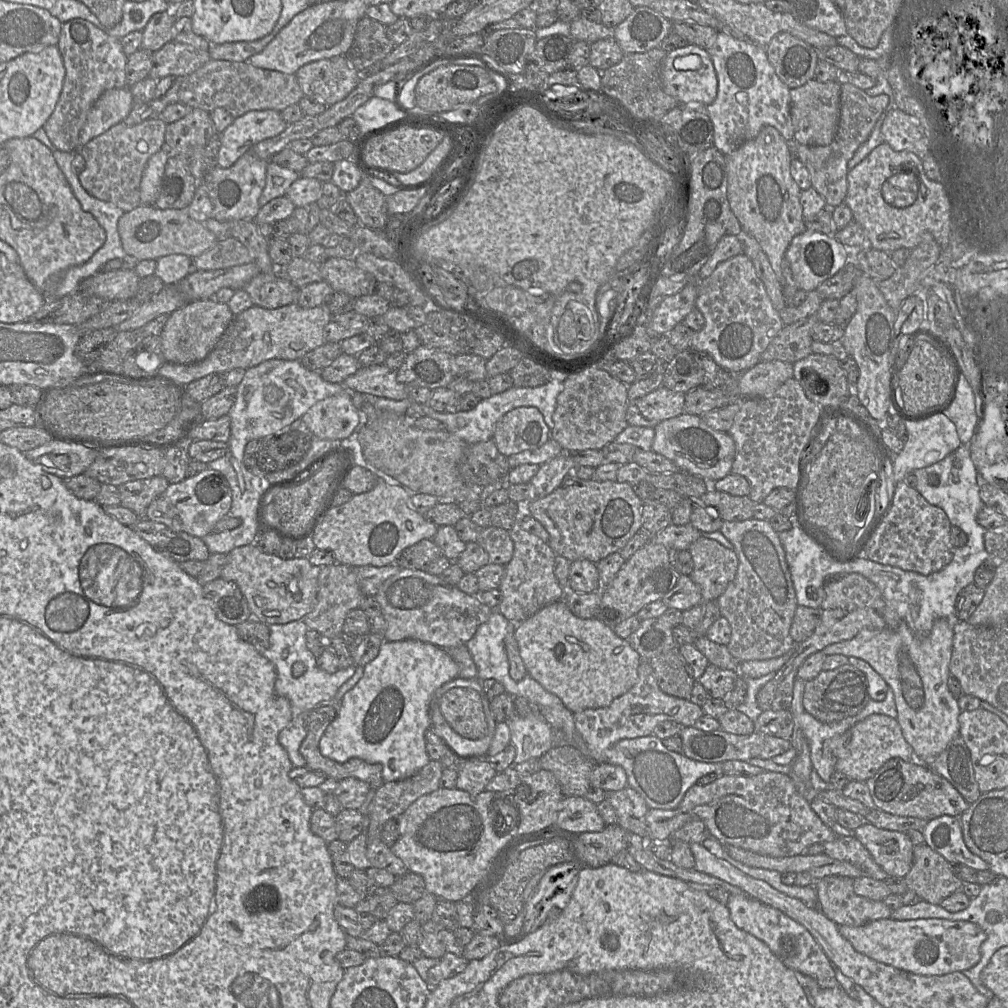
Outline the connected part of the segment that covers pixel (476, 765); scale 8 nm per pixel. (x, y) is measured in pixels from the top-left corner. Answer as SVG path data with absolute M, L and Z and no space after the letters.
M486 757L481 759L469 758L459 760L458 778L456 788L476 796L485 790L486 785L496 776L497 772L493 766L486 761Z

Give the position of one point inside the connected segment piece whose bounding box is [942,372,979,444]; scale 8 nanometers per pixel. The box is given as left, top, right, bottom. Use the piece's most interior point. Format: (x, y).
(961, 410)

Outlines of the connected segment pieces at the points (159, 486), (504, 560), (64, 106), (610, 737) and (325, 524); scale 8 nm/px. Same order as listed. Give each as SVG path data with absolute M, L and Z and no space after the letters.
M162 475L121 484L118 486L120 506L132 510L141 519L146 518L148 506L166 490L169 484Z
M490 525L484 528L476 541L489 555L492 564L506 566L514 553L510 532Z
M76 18L62 24L57 48L63 59L65 77L60 97L43 128L55 150L78 152L79 137L88 113L97 99L106 91L126 85L125 55L121 39L108 35L91 22Z
M643 659L638 667L638 682L630 690L607 707L574 713L574 722L590 751L591 760L600 764L604 763L603 751L621 740L652 735L655 727L666 720L675 721L683 727L693 726L703 715L701 706L664 693L658 686L649 660Z
M356 432L353 446L357 466L372 471L377 477L376 484L370 491L353 494L346 503L330 508L311 538L316 549L332 553L335 563L373 567L391 565L404 549L423 539L433 539L438 526L412 509L411 493L405 487L365 460L360 445L356 443Z

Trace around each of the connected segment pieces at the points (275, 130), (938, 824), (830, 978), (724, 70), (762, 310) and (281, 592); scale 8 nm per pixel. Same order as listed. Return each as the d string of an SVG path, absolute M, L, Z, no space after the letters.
M253 110L237 118L221 133L217 165L231 167L243 154L268 138L280 134L287 123L276 110Z
M942 815L927 821L922 830L925 843L952 865L966 865L987 870L989 865L966 846L960 817Z
M730 895L727 908L734 924L764 942L787 967L815 979L822 988L839 986L836 968L809 931L782 911L747 895Z
M718 32L713 45L706 50L718 79L716 98L706 106L713 124L713 146L727 155L755 138L764 126L774 127L786 141L793 141L791 89L777 76L765 47Z
M744 253L719 263L708 277L697 277L696 284L698 293L695 307L704 316L705 325L695 332L689 350L706 353L720 367L739 375L760 361L761 354L784 326L779 311L774 308L752 261Z
M253 543L237 547L227 554L227 563L220 577L234 582L239 587L255 620L267 625L287 624L302 620L314 608L321 569L321 566L312 565L308 557L281 559L277 554L264 553Z

